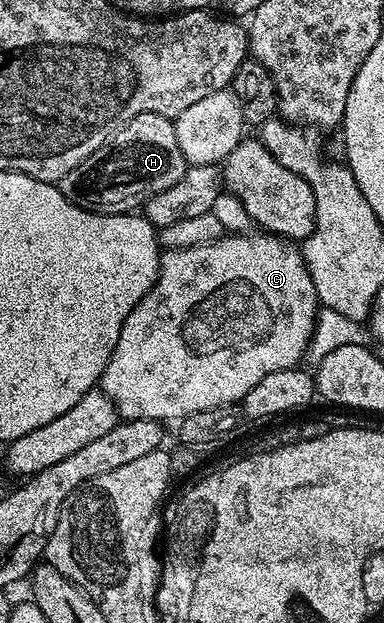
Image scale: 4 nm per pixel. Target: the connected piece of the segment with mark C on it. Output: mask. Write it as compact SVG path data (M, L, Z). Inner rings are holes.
M265 230L255 231L255 236L243 234L224 234L218 240L207 244L197 244L187 248L168 248L159 255L158 267L154 277L154 285L140 298L140 302L124 318L124 326L120 330L120 338L116 338L116 350L112 350L112 358L108 358L108 366L100 381L100 391L113 402L114 408L122 420L157 420L180 422L188 414L196 414L200 410L225 408L237 405L260 382L260 378L268 374L276 374L276 370L288 370L303 363L307 355L310 339L314 333L314 319L318 317L319 302L316 286L302 263L302 249L285 237L273 235Z

